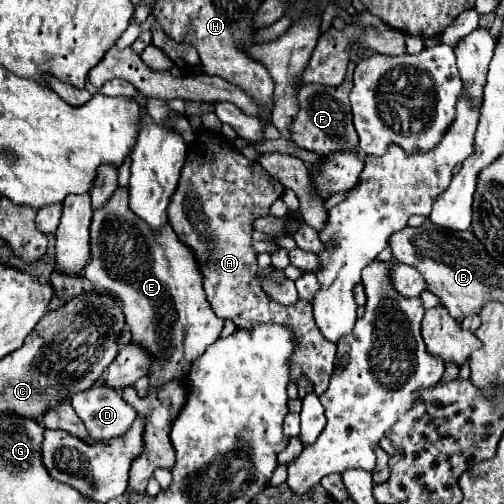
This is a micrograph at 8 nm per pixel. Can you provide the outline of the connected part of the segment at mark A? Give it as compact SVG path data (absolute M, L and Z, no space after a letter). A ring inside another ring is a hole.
M200 131L196 135L196 141L190 143L190 153L188 153L188 161L182 167L180 173L180 181L178 187L170 199L168 205L168 221L174 227L174 231L178 233L178 237L194 251L200 267L202 267L202 275L204 275L204 291L208 297L208 303L212 305L214 313L222 319L232 319L236 323L236 327L242 329L250 329L256 323L282 323L282 325L290 325L296 329L296 339L298 339L298 347L292 355L292 381L296 381L298 377L306 375L312 385L314 385L314 393L322 395L328 387L328 379L334 371L334 361L336 361L336 345L330 343L316 327L314 317L312 317L312 305L310 303L302 303L298 301L296 305L280 305L272 299L266 297L266 293L262 291L260 283L262 279L256 279L258 275L258 263L256 263L256 253L252 249L252 221L256 217L264 217L268 215L270 205L282 197L284 191L278 191L278 181L272 179L272 175L258 163L258 161L250 161L246 159L224 135L218 133L210 133L210 131Z

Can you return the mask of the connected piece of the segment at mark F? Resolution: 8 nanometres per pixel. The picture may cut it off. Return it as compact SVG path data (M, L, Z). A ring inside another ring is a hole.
M354 63L348 65L346 79L338 87L326 87L326 85L302 85L300 87L298 91L300 111L290 125L290 137L298 147L314 151L318 155L358 149L358 135L352 125L350 101L348 101L350 87L352 87L352 73L354 73Z

